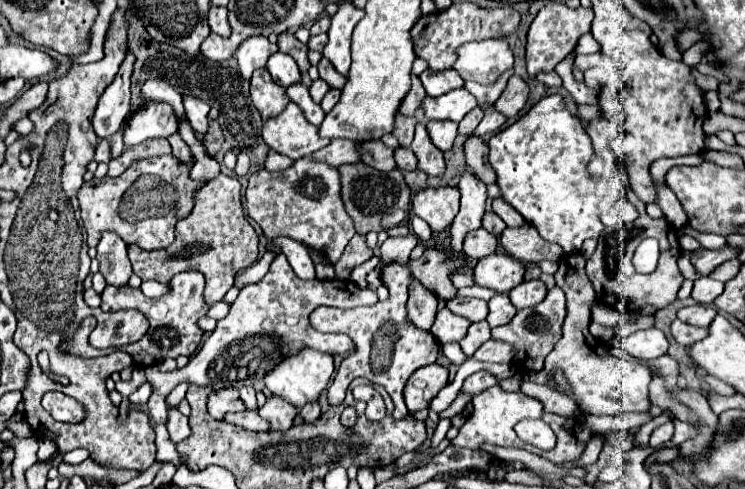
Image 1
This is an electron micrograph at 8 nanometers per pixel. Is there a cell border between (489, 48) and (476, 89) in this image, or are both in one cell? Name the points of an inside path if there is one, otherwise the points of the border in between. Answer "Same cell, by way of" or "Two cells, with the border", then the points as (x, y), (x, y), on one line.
Two cells, with the border (465, 80), (472, 80), (476, 83), (481, 83), (482, 85), (491, 85), (492, 83), (495, 83), (506, 71), (513, 69)

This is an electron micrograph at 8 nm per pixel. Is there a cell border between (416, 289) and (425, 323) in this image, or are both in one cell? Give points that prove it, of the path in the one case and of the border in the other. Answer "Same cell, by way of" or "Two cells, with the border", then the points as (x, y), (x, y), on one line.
Same cell, by way of (421, 306)

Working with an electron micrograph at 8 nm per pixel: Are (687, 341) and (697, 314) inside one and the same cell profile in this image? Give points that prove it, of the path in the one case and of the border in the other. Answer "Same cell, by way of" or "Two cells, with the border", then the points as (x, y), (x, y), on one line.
Two cells, with the border (677, 318), (680, 319), (680, 321), (683, 321), (684, 323), (688, 323), (688, 325), (693, 325), (701, 328), (709, 328)

